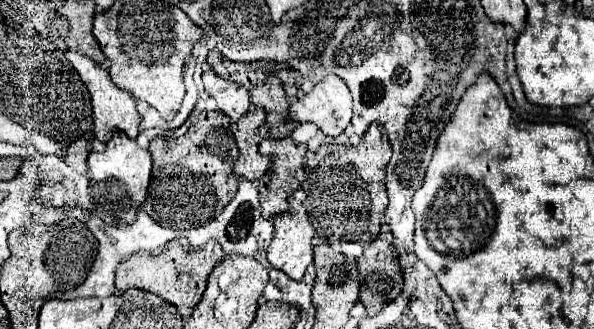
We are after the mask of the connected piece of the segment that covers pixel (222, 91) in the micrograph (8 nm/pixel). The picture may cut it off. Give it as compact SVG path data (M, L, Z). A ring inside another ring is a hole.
M214 71L204 73L204 87L210 97L216 99L218 111L226 113L234 123L248 111L250 93L246 87L218 77Z

